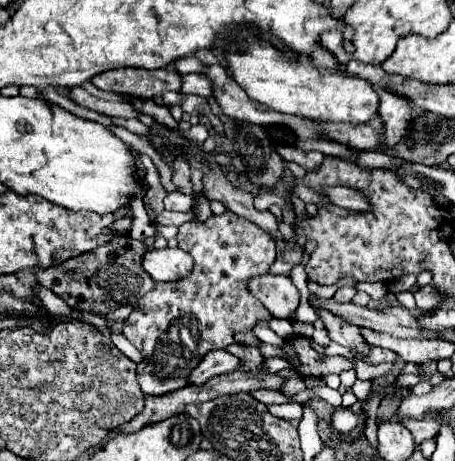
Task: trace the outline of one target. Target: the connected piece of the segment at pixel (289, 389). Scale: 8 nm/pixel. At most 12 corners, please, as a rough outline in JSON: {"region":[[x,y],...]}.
{"region":[[298,377],[284,379],[280,393],[286,397],[306,389],[304,381]]}

